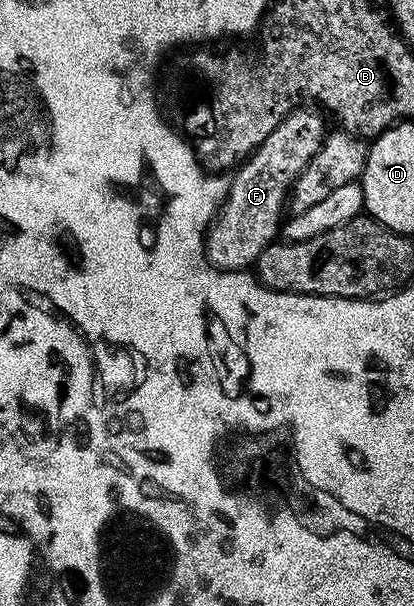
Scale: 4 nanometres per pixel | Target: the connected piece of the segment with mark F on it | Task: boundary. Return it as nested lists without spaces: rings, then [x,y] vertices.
[[[313,107],[294,108],[293,112],[288,113],[279,123],[279,127],[275,127],[275,131],[271,131],[271,135],[267,135],[267,139],[263,139],[261,146],[254,153],[249,154],[241,162],[236,172],[232,174],[234,177],[233,182],[229,185],[229,194],[226,197],[224,194],[216,216],[203,237],[203,252],[209,258],[210,265],[214,265],[217,270],[248,270],[256,262],[258,255],[268,245],[272,245],[278,240],[279,230],[283,224],[281,208],[284,205],[286,208],[287,202],[291,197],[293,185],[307,167],[307,163],[311,163],[311,159],[319,151],[322,141],[327,136],[325,121],[316,111],[318,112]]]

